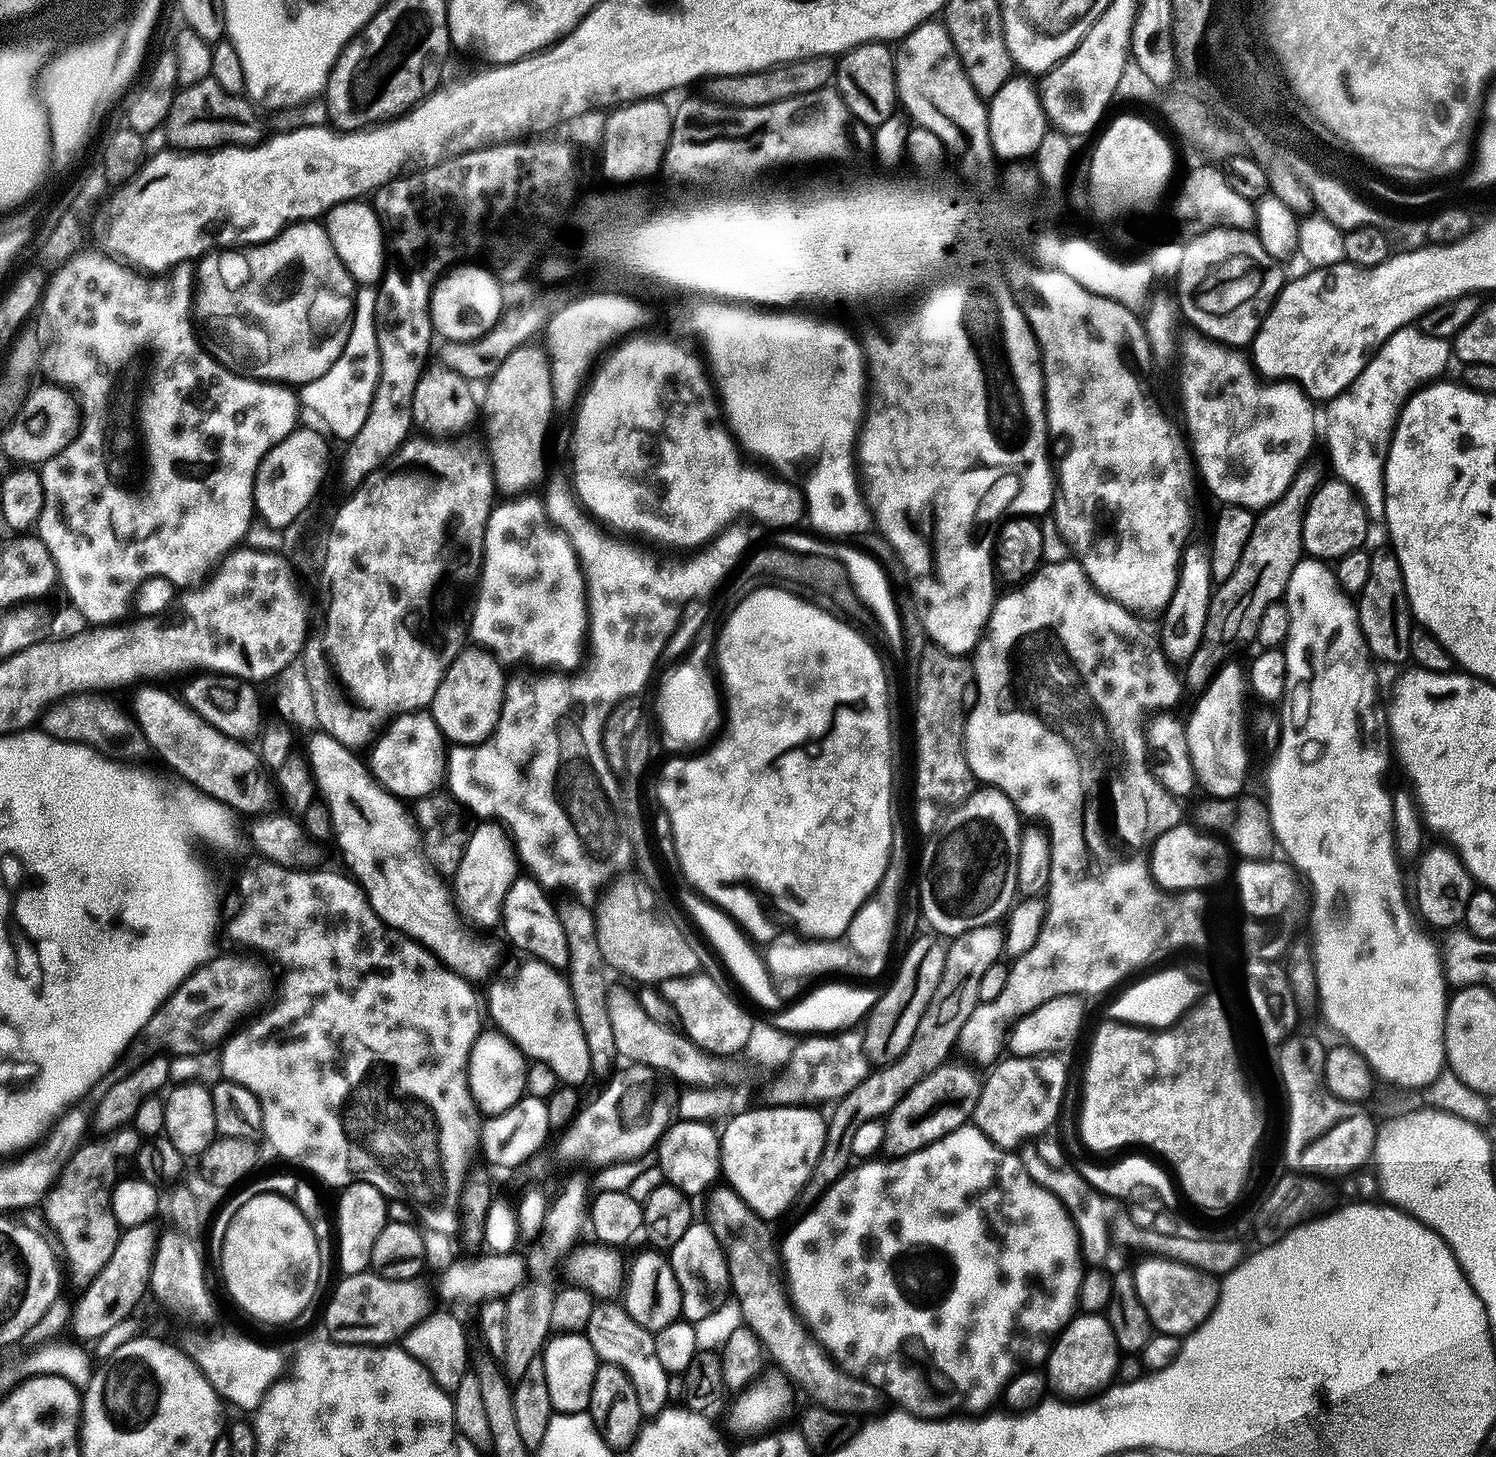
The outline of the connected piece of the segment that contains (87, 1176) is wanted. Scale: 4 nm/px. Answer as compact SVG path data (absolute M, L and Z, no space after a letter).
M132 1126L118 1128L99 1138L101 1140L89 1139L81 1144L42 1204L49 1226L64 1247L63 1259L66 1264L68 1259L73 1274L81 1282L96 1276L102 1266L110 1262L114 1246L118 1246L122 1229L112 1213L112 1191L121 1175L120 1160L135 1157L142 1143L140 1133Z

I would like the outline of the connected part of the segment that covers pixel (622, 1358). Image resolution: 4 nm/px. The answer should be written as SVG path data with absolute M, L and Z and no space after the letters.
M597 1303L590 1314L586 1335L594 1346L597 1357L603 1363L622 1366L622 1370L626 1370L630 1382L634 1382L634 1394L638 1394L638 1406L645 1417L655 1416L669 1403L670 1373L664 1369L662 1362L658 1362L658 1350L654 1350L656 1337L642 1326L638 1326L638 1322L634 1322L634 1318L630 1318L623 1303Z

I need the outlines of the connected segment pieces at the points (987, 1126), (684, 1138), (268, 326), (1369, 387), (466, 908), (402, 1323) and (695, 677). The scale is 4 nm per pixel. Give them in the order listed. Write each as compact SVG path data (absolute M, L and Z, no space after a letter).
M1056 1054L1007 1059L991 1065L992 1073L979 1085L970 1120L992 1144L1016 1150L1019 1144L1035 1141L1047 1127L1057 1123L1056 1115L1060 1112L1064 1087L1068 1084L1068 1068Z
M677 1119L665 1127L654 1148L654 1156L665 1181L682 1190L689 1198L703 1197L721 1175L720 1132L712 1129L712 1126L703 1120Z
M301 220L299 224L289 224L288 227L285 228L283 232L278 233L273 240L268 240L264 244L249 247L247 251L245 251L248 252L245 256L235 256L235 251L224 250L215 257L215 259L217 258L216 264L220 267L220 269L213 274L213 282L220 288L237 287L233 290L233 292L224 292L221 294L220 305L217 306L216 312L220 316L224 316L228 312L229 318L232 319L232 324L226 325L224 332L228 335L228 340L232 343L233 350L236 351L250 367L252 367L249 368L251 375L261 380L274 380L277 382L285 382L290 386L303 386L310 383L312 380L322 378L322 374L326 374L326 370L330 370L330 366L334 366L334 362L338 362L339 356L343 354L343 348L346 346L347 338L351 332L352 326L353 303L358 287L355 280L350 281L350 288L348 288L342 296L336 296L336 294L334 294L334 296L328 296L328 300L326 300L328 304L326 304L326 306L314 306L314 304L310 304L310 300L300 300L300 298L298 298L298 300L294 298L290 304L288 304L288 300L286 300L286 304L268 304L268 294L270 294L270 298L274 298L274 294L282 294L282 290L288 290L288 278L290 278L290 274L288 274L288 272L292 270L292 268L290 268L290 260L292 260L292 258L294 258L294 264L296 264L296 262L298 262L296 258L298 258L298 256L302 256L302 258L304 258L304 262L306 262L306 268L310 268L310 264L318 264L318 260L320 260L320 244L324 244L324 242L326 242L326 238L324 238L326 233L327 231L323 223L317 222L316 220Z
M1419 327L1400 328L1368 357L1362 374L1342 394L1327 401L1328 456L1337 477L1349 484L1364 508L1369 521L1384 519L1384 463L1396 417L1417 388L1435 381L1452 360L1452 346L1445 337L1427 335Z
M495 822L477 824L480 825L471 829L462 862L458 862L454 877L454 903L469 925L472 923L480 928L492 928L501 923L504 915L506 890L510 890L518 875L518 857L511 836L501 825Z
M375 1270L344 1276L327 1297L324 1328L327 1339L334 1344L370 1344L392 1346L428 1317L428 1296L419 1279L391 1280Z
M689 655L676 669L673 670L672 676L668 676L664 680L664 692L660 692L656 696L656 700L660 705L656 708L656 716L660 719L660 724L664 727L664 732L668 735L668 740L678 747L692 748L688 750L696 750L701 747L700 740L711 741L713 739L712 732L708 727L712 724L712 715L716 712L716 707L721 707L722 700L718 695L718 688L712 685L712 680L708 677L708 668L704 665L704 660L700 656Z

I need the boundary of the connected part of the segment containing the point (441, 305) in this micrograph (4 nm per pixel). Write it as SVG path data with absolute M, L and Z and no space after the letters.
M456 266L453 267L451 270L445 271L444 275L440 277L439 280L436 281L436 284L432 288L432 301L430 302L430 314L432 315L432 327L435 329L437 333L440 332L444 335L443 339L445 341L450 340L473 340L474 338L478 338L482 334L486 334L488 331L491 330L500 320L500 313L505 311L506 303L504 304L504 292L500 287L502 287L501 281L497 279L495 275L487 267L484 268L460 268L464 266Z

